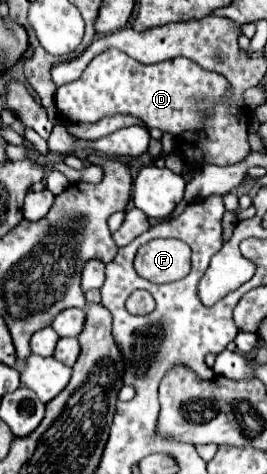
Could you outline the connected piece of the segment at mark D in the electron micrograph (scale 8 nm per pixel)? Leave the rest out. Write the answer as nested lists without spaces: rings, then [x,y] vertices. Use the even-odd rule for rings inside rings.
[[[105,50],[95,56],[75,82],[59,86],[55,92],[55,106],[61,120],[67,124],[93,124],[105,116],[133,114],[149,128],[163,132],[199,132],[219,102],[231,100],[231,86],[227,78],[217,72],[199,68],[187,58],[175,58],[153,66],[143,66],[120,50]]]

